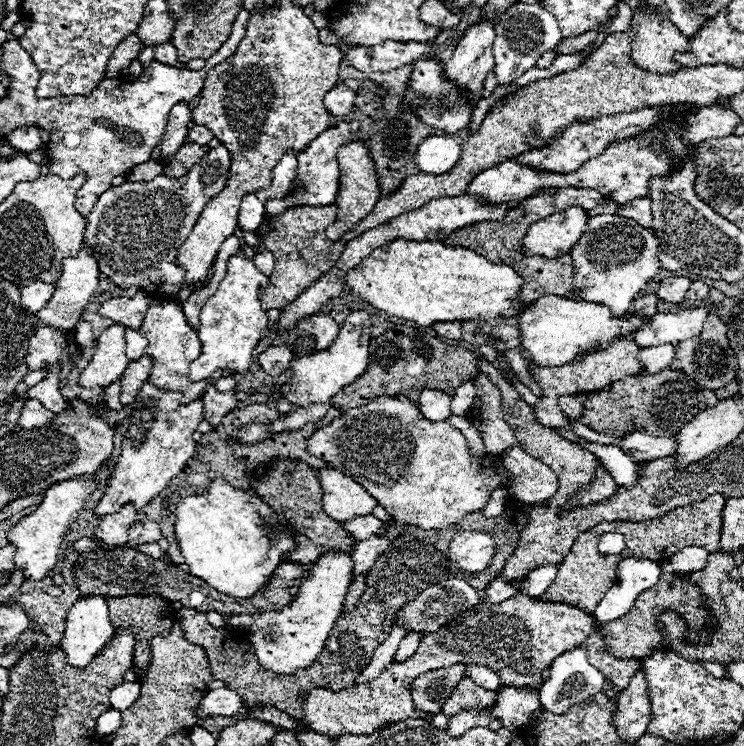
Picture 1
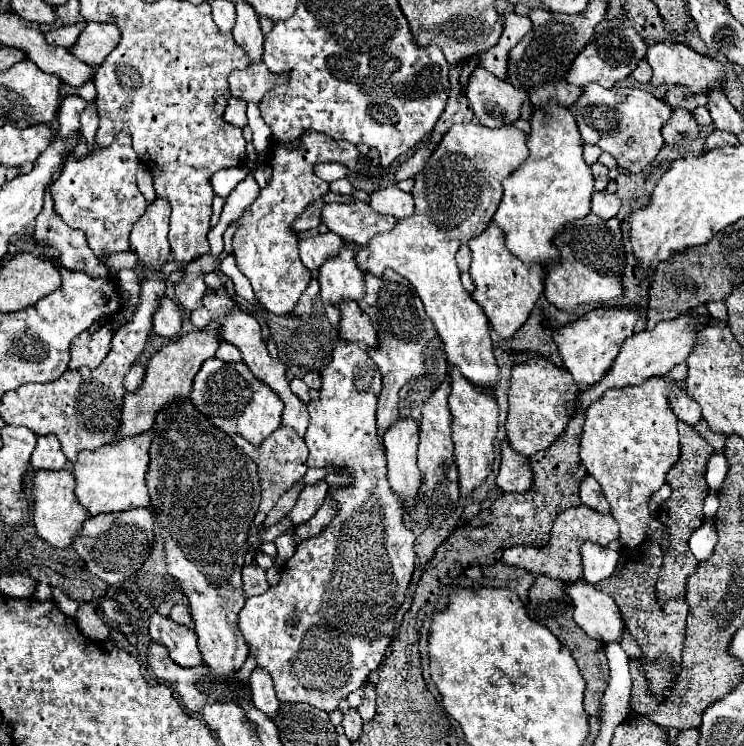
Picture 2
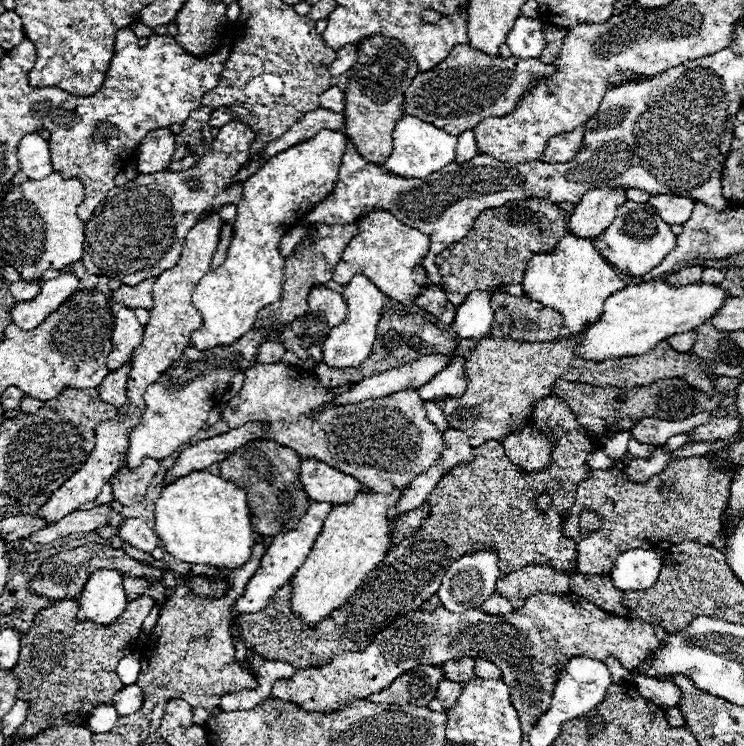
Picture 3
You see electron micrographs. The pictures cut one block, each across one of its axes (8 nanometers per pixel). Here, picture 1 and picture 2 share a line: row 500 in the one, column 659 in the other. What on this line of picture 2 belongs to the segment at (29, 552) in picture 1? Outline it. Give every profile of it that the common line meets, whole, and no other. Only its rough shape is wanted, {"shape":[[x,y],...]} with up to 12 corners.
{"shape":[[648,44],[654,86],[708,92],[722,64],[686,44]]}

